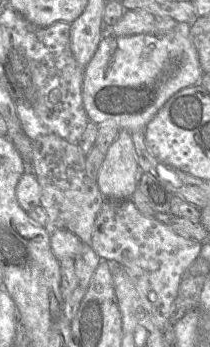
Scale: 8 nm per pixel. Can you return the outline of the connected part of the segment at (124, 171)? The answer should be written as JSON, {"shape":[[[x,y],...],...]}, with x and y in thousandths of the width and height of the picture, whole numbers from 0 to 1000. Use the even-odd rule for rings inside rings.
{"shape":[[[571,375],[519,424],[457,516],[500,573],[624,576],[667,507],[624,380]]]}

